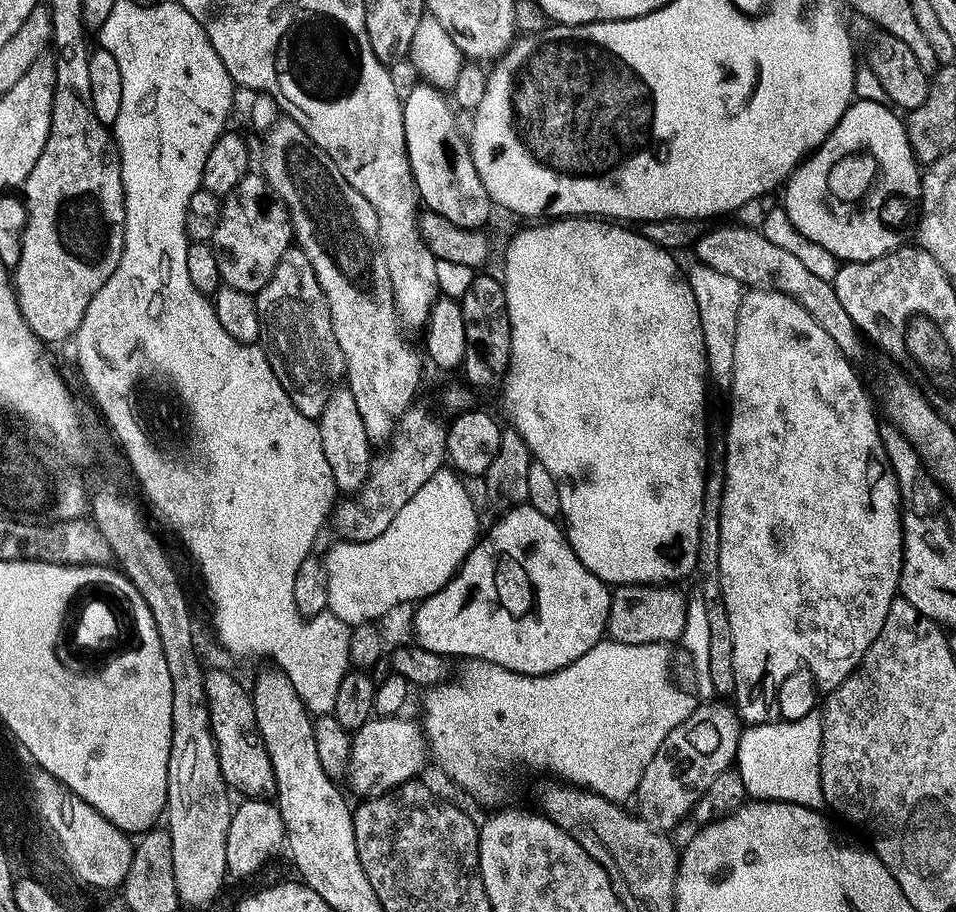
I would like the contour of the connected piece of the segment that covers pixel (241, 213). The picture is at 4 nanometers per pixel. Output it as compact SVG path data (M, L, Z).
M245 174L238 182L238 186L234 186L234 190L230 190L230 194L226 194L226 198L219 204L214 230L210 230L206 247L210 254L210 262L214 262L214 270L218 273L220 287L227 293L247 297L264 281L266 274L270 274L274 260L286 247L285 221L274 198L270 198L270 190L266 190L266 186L262 186L262 182L257 180L255 175Z

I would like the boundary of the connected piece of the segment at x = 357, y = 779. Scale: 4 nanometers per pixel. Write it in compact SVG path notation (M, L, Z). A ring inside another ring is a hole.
M373 718L369 720L367 726L365 726L362 730L358 730L358 734L356 736L351 737L351 740L349 742L349 754L346 759L346 764L345 768L342 770L341 774L341 780L340 784L348 790L349 794L355 799L354 801L356 802L361 802L361 801L366 801L370 799L372 796L378 796L381 795L383 792L388 792L392 788L395 788L396 785L403 784L406 780L409 779L413 775L412 772L416 768L416 756L418 760L418 744L415 739L409 733L407 732L408 736L406 733L403 732L402 729L399 728L398 725L392 724L396 722L389 722L387 719L384 718Z

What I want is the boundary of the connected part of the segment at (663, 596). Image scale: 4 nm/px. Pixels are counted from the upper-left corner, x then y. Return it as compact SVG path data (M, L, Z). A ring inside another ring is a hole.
M680 582L615 585L612 588L611 635L624 644L637 644L651 648L678 644L690 623L690 617L688 617L690 596L684 586Z

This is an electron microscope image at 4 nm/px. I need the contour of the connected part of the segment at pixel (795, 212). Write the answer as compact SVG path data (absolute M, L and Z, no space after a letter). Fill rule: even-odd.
M849 107L838 130L834 130L820 151L801 166L782 189L782 211L786 218L790 218L794 230L810 238L810 242L830 250L830 254L845 266L874 262L886 254L899 252L912 238L918 180L912 174L906 150L900 141L900 129L887 118L880 108Z

